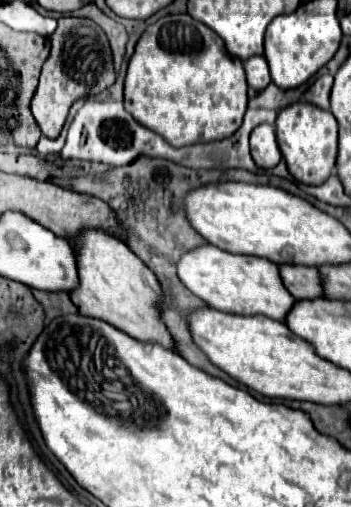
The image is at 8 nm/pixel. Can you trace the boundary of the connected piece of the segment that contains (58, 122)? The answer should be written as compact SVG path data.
M60 18L56 32L50 36L50 56L42 68L38 90L32 98L32 114L48 138L58 138L70 106L90 94L98 94L110 84L114 84L116 74L112 68L112 54L106 34L92 22L84 18Z

